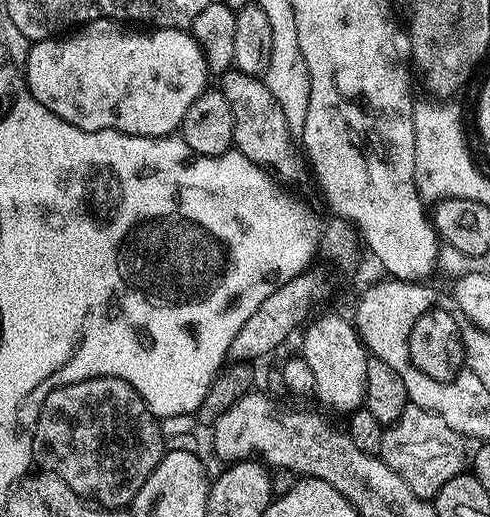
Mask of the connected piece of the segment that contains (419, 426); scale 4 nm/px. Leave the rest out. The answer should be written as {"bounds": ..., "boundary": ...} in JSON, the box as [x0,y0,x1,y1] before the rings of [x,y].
{"bounds":[378,403,464,499],"boundary":[[[409,403],[405,411],[401,411],[401,419],[384,428],[378,456],[389,467],[393,467],[393,471],[397,471],[405,483],[409,483],[409,491],[413,491],[413,495],[434,499],[437,491],[441,491],[449,479],[464,472],[463,444],[463,434],[453,431],[445,419]]]}

